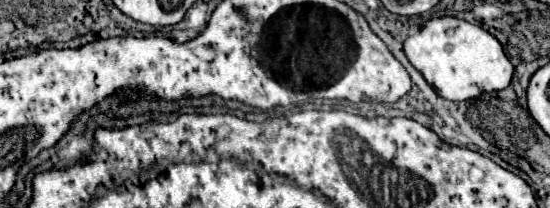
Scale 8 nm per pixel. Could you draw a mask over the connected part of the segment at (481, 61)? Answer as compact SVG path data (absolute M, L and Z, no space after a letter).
M456 17L430 19L416 35L410 35L404 41L404 53L408 61L436 89L436 93L450 101L466 101L482 93L506 89L514 71L510 59L494 35Z

